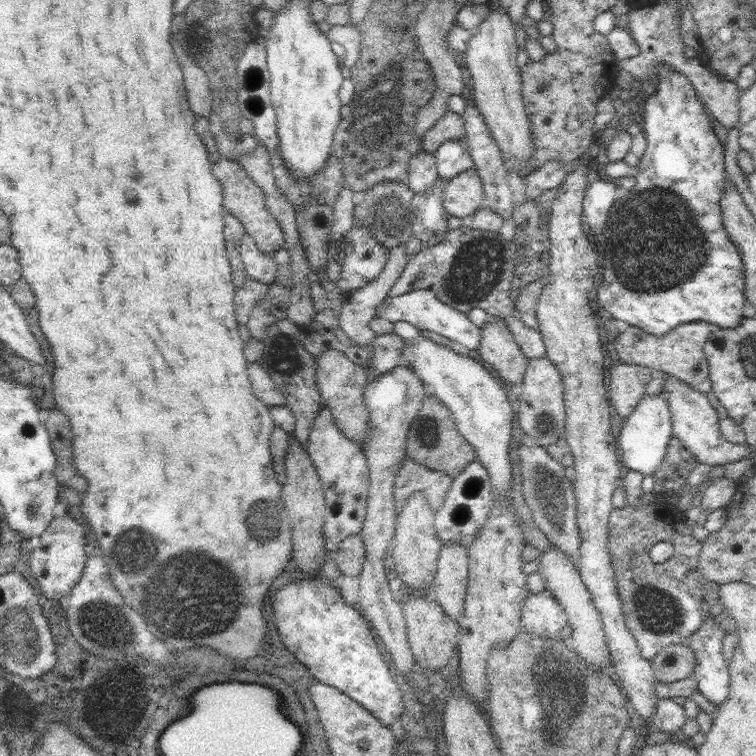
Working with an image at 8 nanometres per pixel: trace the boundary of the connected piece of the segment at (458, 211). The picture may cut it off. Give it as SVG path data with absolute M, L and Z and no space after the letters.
M475 168L459 172L459 176L443 184L443 208L447 210L449 216L457 216L459 220L463 220L465 216L473 216L481 208L481 204L483 204L483 186Z

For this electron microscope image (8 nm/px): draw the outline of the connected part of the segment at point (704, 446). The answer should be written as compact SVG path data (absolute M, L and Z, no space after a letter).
M667 376L661 392L665 394L665 400L667 400L667 406L671 412L671 434L673 434L673 438L679 438L683 448L687 452L691 452L693 458L699 460L699 464L709 464L709 466L721 464L723 466L727 462L739 462L739 460L745 460L747 456L755 456L755 450L749 448L747 444L731 444L721 436L717 412L711 408L705 394L699 394L687 382L675 380L673 376Z

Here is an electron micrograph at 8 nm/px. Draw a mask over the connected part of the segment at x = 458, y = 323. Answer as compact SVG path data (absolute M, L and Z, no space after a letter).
M429 288L415 290L415 292L409 292L407 296L397 296L397 298L385 296L385 300L375 308L375 318L385 318L391 324L407 322L417 332L433 332L433 334L445 336L453 346L469 348L469 352L475 352L479 348L479 340L481 340L481 328L471 324L465 312L459 312L459 310L443 304L441 300L437 300L433 290L429 290Z

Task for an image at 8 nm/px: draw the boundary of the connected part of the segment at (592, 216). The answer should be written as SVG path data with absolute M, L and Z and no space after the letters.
M595 180L587 186L585 198L583 198L583 222L591 228L591 232L597 236L603 230L603 224L607 220L607 212L615 202L615 186L605 180Z

